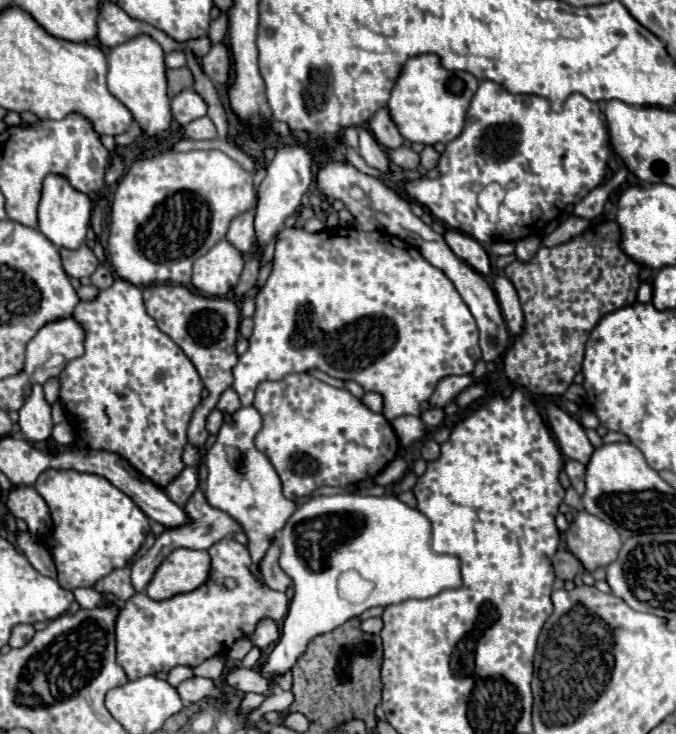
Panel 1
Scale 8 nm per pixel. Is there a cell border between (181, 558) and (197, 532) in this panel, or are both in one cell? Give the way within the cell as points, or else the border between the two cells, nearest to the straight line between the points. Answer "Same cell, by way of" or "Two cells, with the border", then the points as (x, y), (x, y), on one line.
Two cells, with the border (145, 592), (154, 573), (156, 573), (158, 567), (160, 567), (164, 559), (172, 551), (181, 548), (208, 550)

